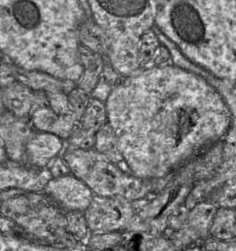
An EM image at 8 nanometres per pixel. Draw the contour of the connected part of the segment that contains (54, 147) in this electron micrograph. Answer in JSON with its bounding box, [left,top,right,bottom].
[26,132,64,168]

